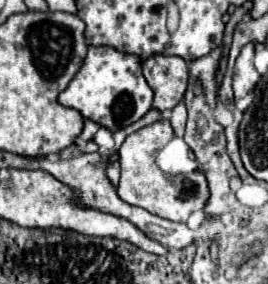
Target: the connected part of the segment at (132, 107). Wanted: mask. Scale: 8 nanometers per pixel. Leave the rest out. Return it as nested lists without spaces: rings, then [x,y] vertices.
[[[90,46],[80,72],[58,96],[58,102],[62,106],[78,110],[84,118],[98,122],[110,132],[116,132],[140,120],[152,108],[152,98],[154,92],[142,74],[140,56],[118,52],[110,46]]]

